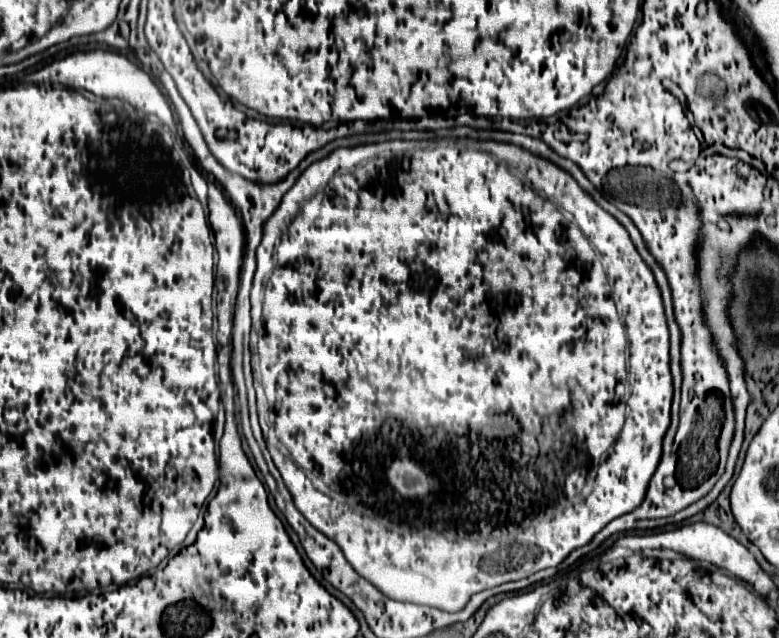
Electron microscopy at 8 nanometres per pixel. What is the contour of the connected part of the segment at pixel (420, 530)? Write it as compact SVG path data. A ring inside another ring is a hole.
M448 138L448 140L434 140L434 142L430 142L430 140L420 140L420 142L418 140L410 140L410 142L406 142L406 140L390 140L386 144L364 144L364 146L338 148L332 154L328 154L324 160L310 164L302 172L298 182L286 192L286 198L282 198L278 210L270 216L270 220L264 226L264 236L262 236L262 244L256 250L256 260L258 260L258 268L256 268L254 286L252 286L252 306L254 306L254 310L260 308L260 314L254 314L252 328L262 332L262 322L264 322L264 332L262 332L260 340L258 340L258 358L260 358L260 370L262 370L262 386L266 388L266 392L264 392L264 400L258 404L258 416L260 416L260 426L262 426L264 438L266 438L267 449L272 454L272 460L274 460L276 468L282 474L282 480L284 480L288 492L294 498L296 508L304 514L304 518L316 530L320 530L324 536L334 540L342 548L342 552L344 552L346 560L352 564L352 568L360 576L370 580L388 598L400 600L400 602L412 602L412 604L426 604L426 606L440 608L440 610L446 610L446 612L460 612L460 610L464 610L464 606L468 604L468 600L476 592L482 592L482 590L506 584L506 582L522 580L522 578L528 578L528 576L532 576L532 574L536 574L536 572L540 572L544 568L558 566L562 560L568 558L568 554L572 550L582 548L588 542L592 542L594 534L598 534L610 520L614 520L614 518L618 518L622 514L628 514L630 510L636 510L636 506L640 506L644 502L644 498L646 498L646 484L650 484L650 478L654 476L656 466L662 460L662 440L664 440L664 434L668 432L668 404L672 404L670 332L668 332L668 322L666 322L666 314L664 314L662 294L660 294L660 288L658 288L658 284L654 280L652 270L648 266L644 266L644 260L642 260L638 250L636 250L636 246L632 244L626 228L612 214L608 214L602 206L598 206L594 202L594 198L584 188L580 188L580 184L574 182L574 178L570 174L566 174L566 170L562 170L560 166L554 166L554 162L546 162L546 158L530 154L528 150L522 150L516 144L494 142L494 140L474 140L474 138ZM464 394L468 394L470 406L462 406L462 410L460 410L458 408L460 406L460 398L466 400ZM456 408L458 408L458 422L462 422L462 434L458 434L458 426L454 426ZM402 456L408 456L414 462L418 462L422 468L426 468L426 472L432 478L432 492L426 498L422 498L422 500L412 500L412 504L408 500L404 500L402 496L398 496L392 490L392 486L388 484L388 480L386 480L386 470L388 470L390 462L394 458L402 458ZM594 472L596 472L594 490L590 492L586 488L588 488L588 482L590 482L590 474L594 474Z

